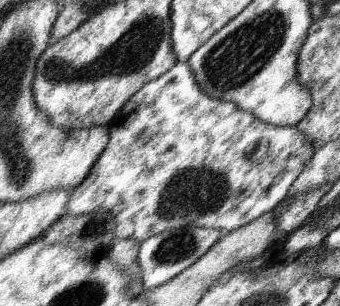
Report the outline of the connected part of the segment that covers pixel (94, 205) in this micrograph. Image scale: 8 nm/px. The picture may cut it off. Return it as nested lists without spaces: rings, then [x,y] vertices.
[[[176,62],[173,68],[169,68],[165,74],[161,74],[159,78],[143,84],[117,111],[117,114],[108,122],[107,128],[107,146],[105,146],[99,158],[93,163],[89,174],[85,175],[83,182],[79,186],[72,188],[71,196],[69,196],[67,206],[65,206],[65,214],[81,216],[81,214],[103,212],[103,210],[110,212],[111,216],[113,216],[113,222],[115,222],[115,228],[113,228],[113,239],[110,242],[109,248],[107,248],[106,255],[108,257],[114,255],[124,260],[127,259],[127,256],[132,255],[136,257],[138,246],[146,238],[155,236],[157,233],[163,232],[163,230],[177,228],[179,225],[183,227],[193,225],[213,228],[222,230],[223,234],[233,232],[233,230],[245,226],[245,224],[261,214],[265,214],[265,212],[269,212],[269,210],[277,207],[277,204],[285,198],[292,182],[299,176],[301,170],[307,166],[309,158],[314,153],[309,140],[305,138],[303,132],[297,130],[296,126],[280,127],[267,124],[259,120],[259,118],[255,118],[253,114],[237,108],[234,104],[217,100],[217,98],[211,98],[205,92],[201,92],[193,78],[193,73],[188,63],[182,62]]]

